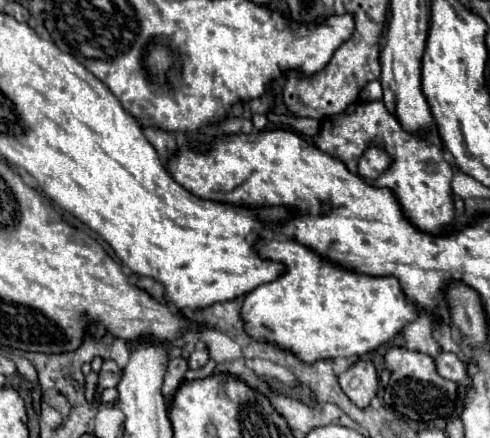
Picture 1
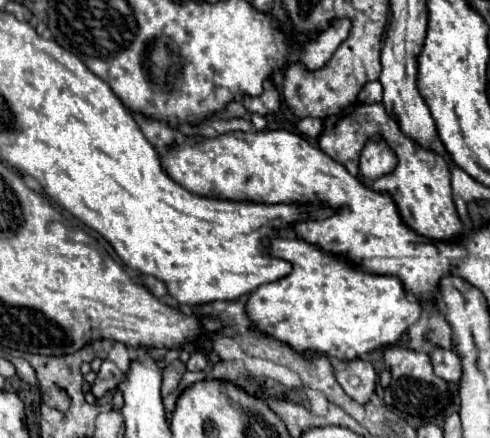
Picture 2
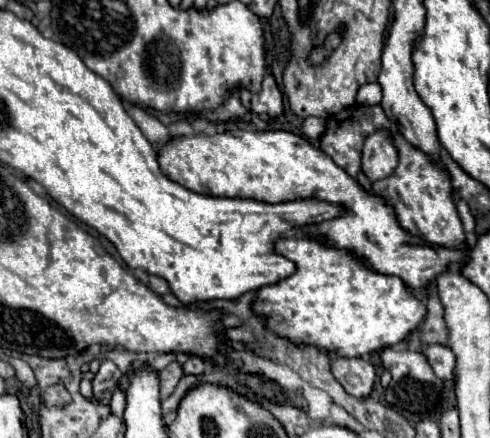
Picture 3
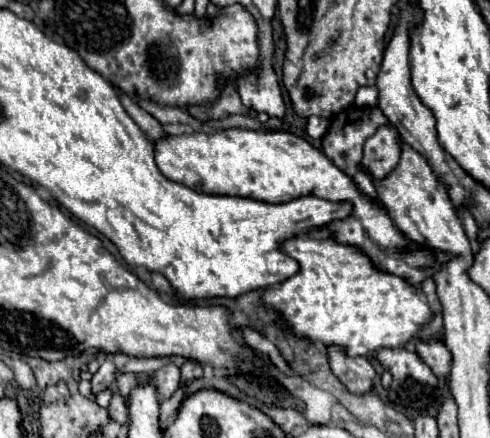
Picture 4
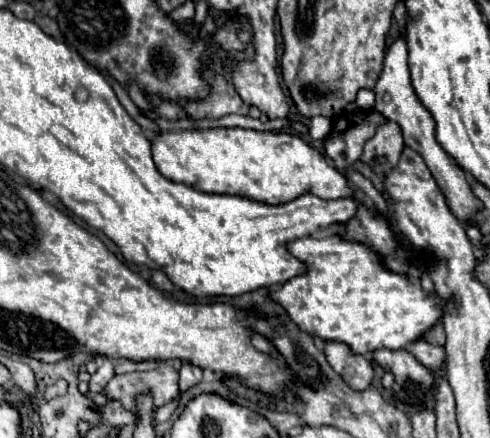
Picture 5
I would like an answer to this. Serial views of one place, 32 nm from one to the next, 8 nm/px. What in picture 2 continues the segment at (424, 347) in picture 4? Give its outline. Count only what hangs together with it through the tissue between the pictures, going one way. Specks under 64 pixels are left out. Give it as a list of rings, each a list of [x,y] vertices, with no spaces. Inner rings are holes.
[[[436,348],[432,354],[432,364],[434,364],[434,372],[448,380],[448,382],[460,382],[462,378],[462,364],[460,364],[460,358],[456,352],[452,350],[442,350],[442,348]]]

